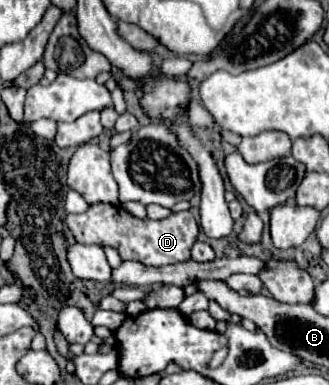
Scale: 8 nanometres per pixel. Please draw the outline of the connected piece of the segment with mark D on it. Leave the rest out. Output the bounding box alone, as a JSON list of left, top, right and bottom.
[65,204,199,266]

